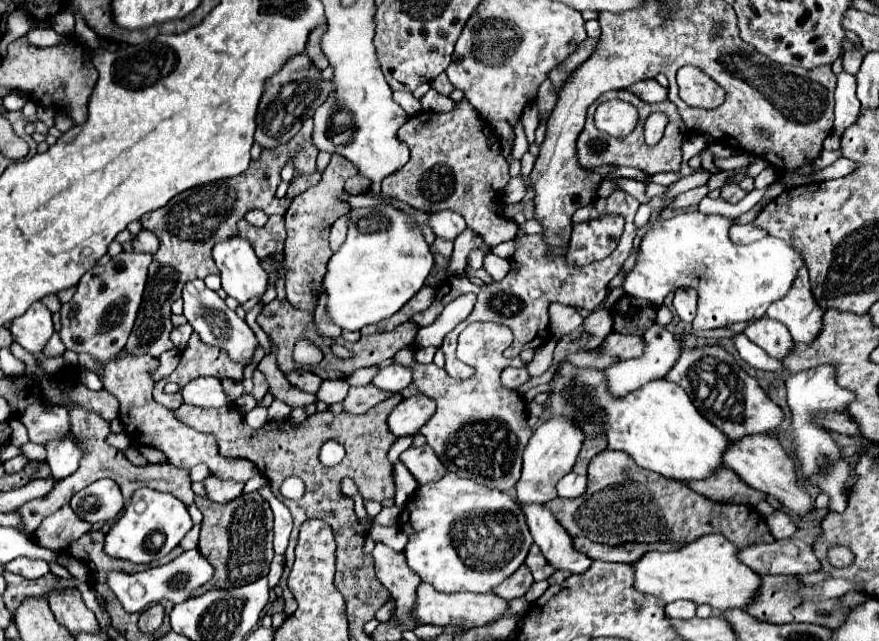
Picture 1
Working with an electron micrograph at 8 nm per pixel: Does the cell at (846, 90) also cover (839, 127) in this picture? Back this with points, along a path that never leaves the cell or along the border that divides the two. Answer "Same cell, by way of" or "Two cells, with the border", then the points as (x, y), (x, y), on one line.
Same cell, by way of (842, 109)

